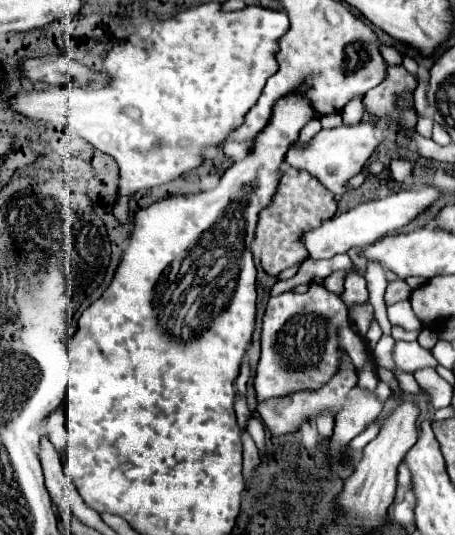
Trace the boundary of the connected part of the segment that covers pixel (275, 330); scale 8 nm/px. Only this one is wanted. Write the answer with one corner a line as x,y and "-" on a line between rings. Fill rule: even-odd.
315,282
307,294
285,292
273,296
263,316
261,360
253,380
257,398
267,400
299,390
317,390
337,372
341,350
351,356
357,370
361,370
365,362
373,362
365,340
349,328
347,306
339,296
327,292

